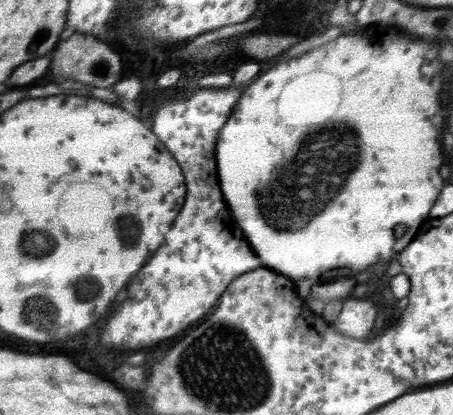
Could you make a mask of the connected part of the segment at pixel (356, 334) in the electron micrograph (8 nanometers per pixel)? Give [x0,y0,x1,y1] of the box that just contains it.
[333,298,376,339]

